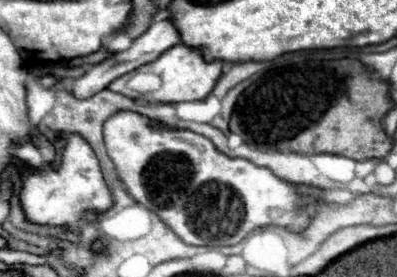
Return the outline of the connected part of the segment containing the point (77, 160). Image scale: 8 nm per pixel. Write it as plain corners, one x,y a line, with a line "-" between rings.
77,134
67,136
67,144
63,148
63,164
49,172
35,172
27,176
21,190
21,206
31,222
53,226
61,224
69,226
71,230
81,230
83,210
107,210
111,206
111,194
103,182
99,162
91,146

